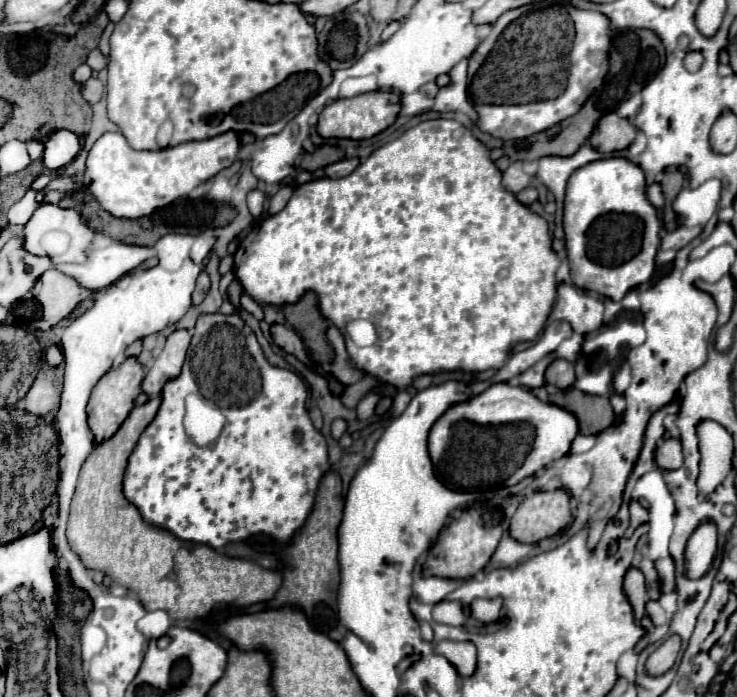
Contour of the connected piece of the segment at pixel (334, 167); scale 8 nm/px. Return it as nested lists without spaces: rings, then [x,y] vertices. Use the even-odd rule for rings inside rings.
[[[353,157],[353,159],[341,159],[341,161],[337,161],[337,163],[327,165],[327,167],[325,167],[325,175],[331,177],[331,179],[335,179],[335,177],[345,177],[345,175],[349,175],[357,165],[359,165],[359,159],[357,159],[357,157]]]

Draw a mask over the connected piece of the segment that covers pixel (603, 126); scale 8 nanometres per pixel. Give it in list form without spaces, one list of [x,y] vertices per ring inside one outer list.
[[[607,113],[597,121],[589,137],[589,143],[593,149],[601,153],[611,153],[611,151],[627,149],[635,139],[635,135],[637,129],[627,119],[619,117],[617,113]]]

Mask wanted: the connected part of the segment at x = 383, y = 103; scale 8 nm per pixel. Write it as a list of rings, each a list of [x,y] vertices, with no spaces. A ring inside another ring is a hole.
[[[373,91],[373,93],[363,93],[357,97],[349,99],[337,99],[335,103],[327,105],[319,113],[317,121],[317,133],[321,137],[341,137],[341,139],[369,139],[381,131],[385,131],[395,117],[401,111],[399,97],[391,91]]]

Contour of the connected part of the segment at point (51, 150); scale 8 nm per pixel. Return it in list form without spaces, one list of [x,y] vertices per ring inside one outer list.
[[[61,129],[51,133],[49,139],[45,141],[45,151],[43,151],[45,167],[53,171],[65,167],[77,157],[81,148],[79,137],[73,132]]]

